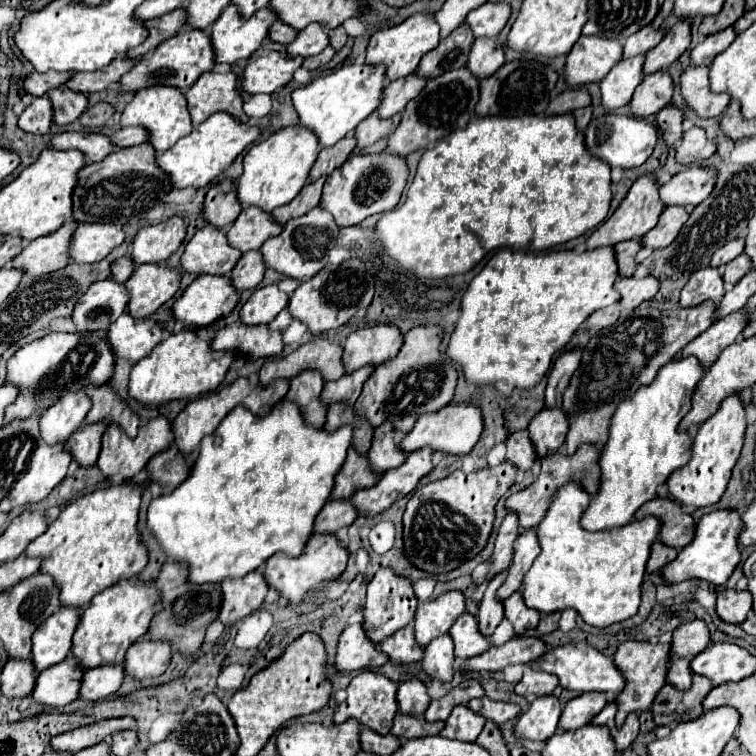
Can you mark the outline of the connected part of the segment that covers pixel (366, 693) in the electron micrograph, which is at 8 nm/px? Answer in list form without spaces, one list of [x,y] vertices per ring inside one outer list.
[[[362,671],[358,673],[350,685],[346,687],[346,701],[338,705],[338,709],[334,711],[334,717],[332,717],[332,723],[344,723],[348,719],[356,719],[360,725],[366,725],[370,727],[372,731],[380,733],[380,735],[388,735],[390,729],[392,729],[392,719],[398,711],[398,703],[396,703],[396,689],[398,685],[392,683],[390,679],[386,679],[384,675],[378,675],[378,673],[372,673],[372,671]]]

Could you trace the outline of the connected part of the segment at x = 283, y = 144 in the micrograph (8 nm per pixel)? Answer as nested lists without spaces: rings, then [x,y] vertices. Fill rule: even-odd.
[[[302,125],[284,127],[272,133],[268,139],[254,143],[244,157],[244,173],[238,179],[238,199],[242,205],[256,205],[264,211],[272,211],[280,205],[290,203],[308,181],[308,173],[318,157],[320,141],[312,129],[302,129]]]

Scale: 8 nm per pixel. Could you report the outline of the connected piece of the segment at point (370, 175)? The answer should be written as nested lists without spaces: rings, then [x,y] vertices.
[[[388,151],[362,155],[352,153],[340,169],[334,169],[332,175],[328,175],[322,191],[322,209],[332,213],[338,227],[350,227],[362,223],[366,217],[374,213],[390,211],[398,205],[402,189],[408,181],[408,163],[404,157],[396,157]]]

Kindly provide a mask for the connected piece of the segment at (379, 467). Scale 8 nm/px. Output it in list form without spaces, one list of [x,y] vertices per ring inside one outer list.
[[[392,425],[376,427],[372,447],[368,451],[368,459],[374,467],[374,471],[378,471],[378,473],[394,469],[406,461],[406,453],[398,447],[398,441],[394,439]]]

